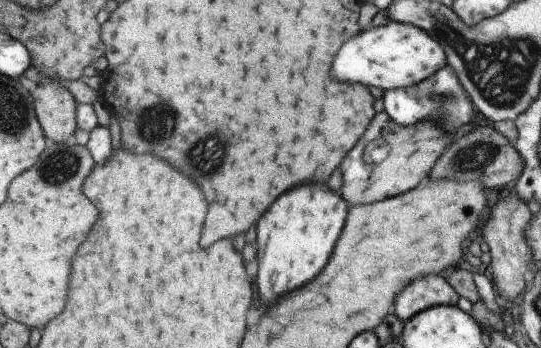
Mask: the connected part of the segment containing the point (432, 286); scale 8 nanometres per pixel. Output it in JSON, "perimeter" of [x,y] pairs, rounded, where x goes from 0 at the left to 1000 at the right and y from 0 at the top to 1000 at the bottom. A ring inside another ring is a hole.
{"perimeter":[[[802,784],[771,793],[747,822],[743,839],[728,851],[723,897],[749,928],[771,897],[806,876],[843,876],[847,848],[824,810],[824,802]]]}

